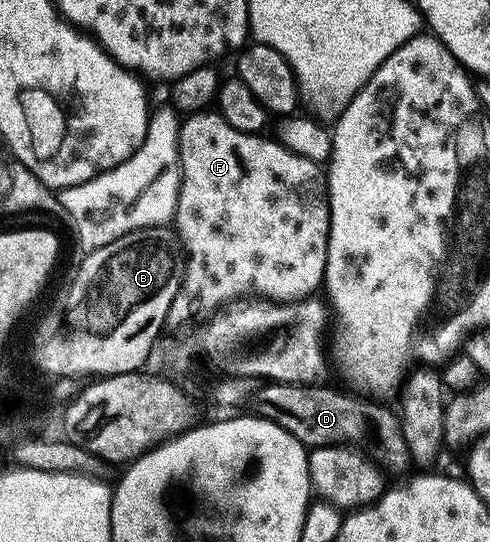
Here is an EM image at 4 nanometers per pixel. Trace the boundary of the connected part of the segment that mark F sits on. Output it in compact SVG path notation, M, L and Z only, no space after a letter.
M201 111L185 116L178 125L176 148L180 162L180 194L176 204L174 228L180 235L180 242L184 244L186 254L186 268L184 283L180 287L179 295L172 304L175 316L188 317L199 309L215 310L233 299L239 298L248 288L252 288L261 298L273 299L275 302L293 302L300 298L309 297L317 292L326 271L326 255L328 254L328 236L330 235L330 207L328 206L328 182L321 166L317 162L299 157L285 149L279 140L267 141L267 136L255 133L243 133L230 127L227 119L216 111Z

